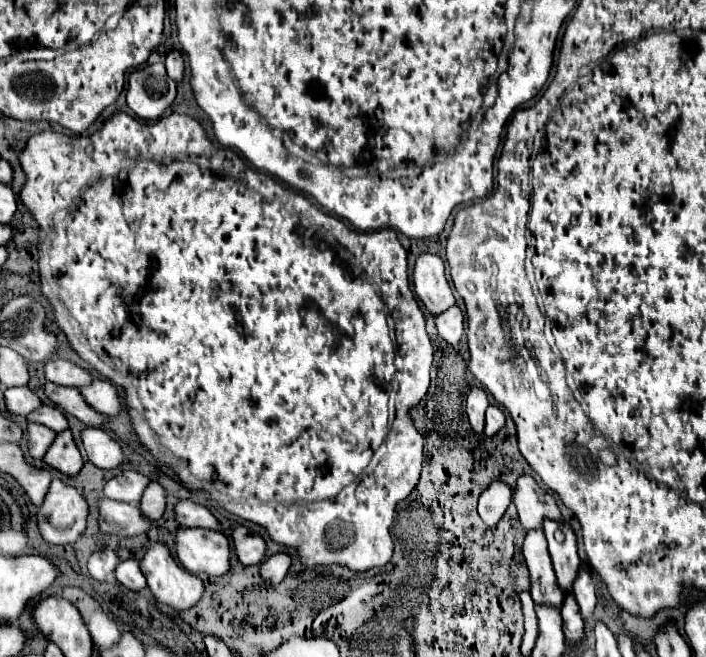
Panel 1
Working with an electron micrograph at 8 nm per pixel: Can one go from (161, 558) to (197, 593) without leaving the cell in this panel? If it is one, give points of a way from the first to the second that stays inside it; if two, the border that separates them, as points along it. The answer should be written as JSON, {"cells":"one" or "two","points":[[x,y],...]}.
{"cells":"one","points":[[173,582]]}

